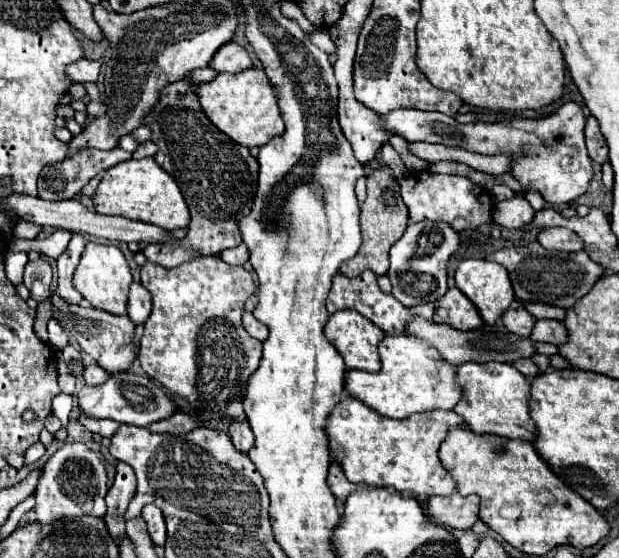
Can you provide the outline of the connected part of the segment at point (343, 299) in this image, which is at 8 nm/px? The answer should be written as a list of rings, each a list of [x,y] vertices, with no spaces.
[[[365,270],[361,276],[357,278],[347,278],[343,274],[337,274],[333,278],[333,288],[329,292],[329,298],[327,298],[327,310],[329,314],[337,312],[337,310],[345,310],[345,308],[351,308],[351,310],[357,310],[359,314],[363,314],[365,318],[373,320],[383,332],[391,332],[393,336],[399,336],[403,334],[403,326],[407,324],[409,318],[413,316],[423,316],[427,320],[433,318],[433,310],[435,306],[433,304],[421,304],[421,306],[413,306],[413,308],[405,308],[397,298],[393,298],[391,294],[383,294],[377,286],[377,276],[371,272],[371,270]]]

